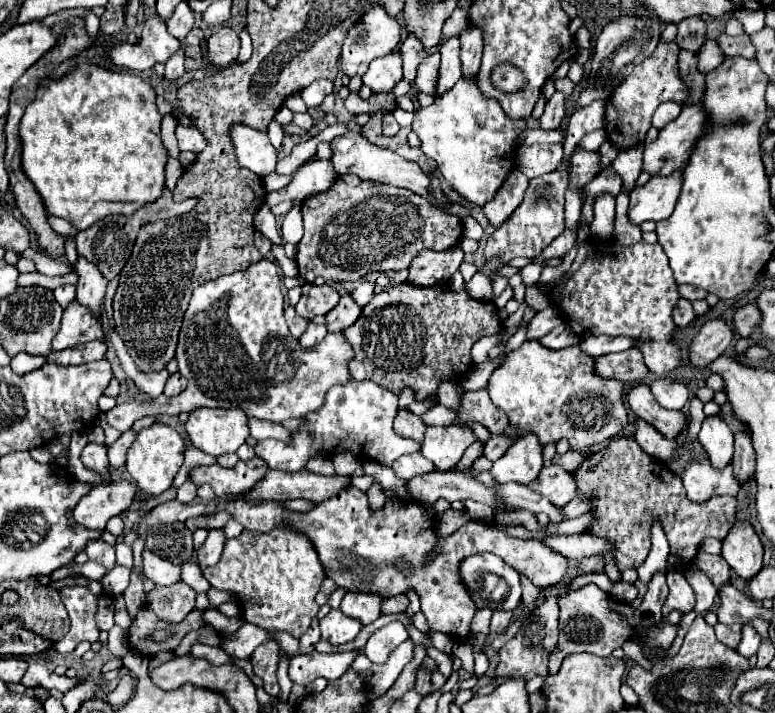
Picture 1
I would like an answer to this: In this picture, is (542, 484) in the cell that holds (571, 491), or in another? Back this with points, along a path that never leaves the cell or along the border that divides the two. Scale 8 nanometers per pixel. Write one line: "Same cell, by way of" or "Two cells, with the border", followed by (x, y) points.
Same cell, by way of (556, 484)

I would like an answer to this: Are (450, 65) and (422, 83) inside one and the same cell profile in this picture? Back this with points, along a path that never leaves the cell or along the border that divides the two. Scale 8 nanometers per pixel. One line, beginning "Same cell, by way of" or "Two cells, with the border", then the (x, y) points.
Two cells, with the border (434, 95), (436, 91), (440, 67), (440, 53), (438, 52)

